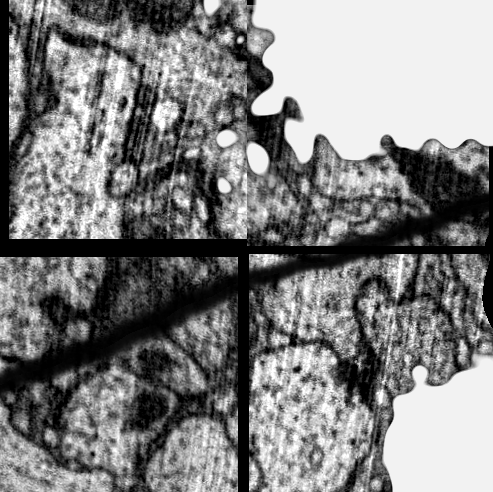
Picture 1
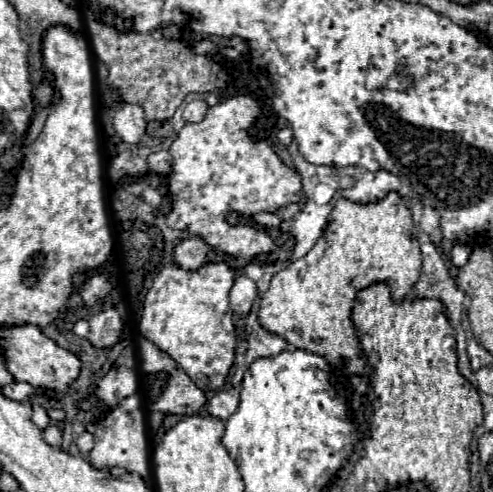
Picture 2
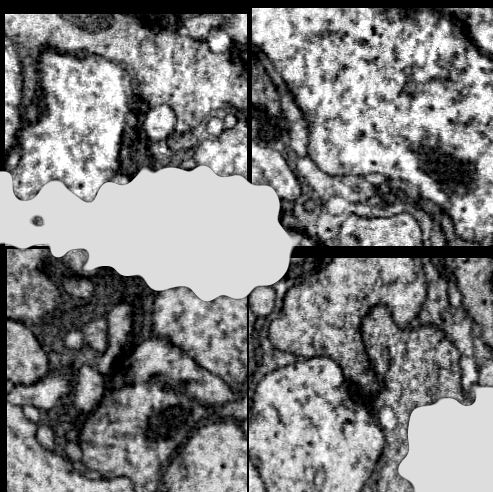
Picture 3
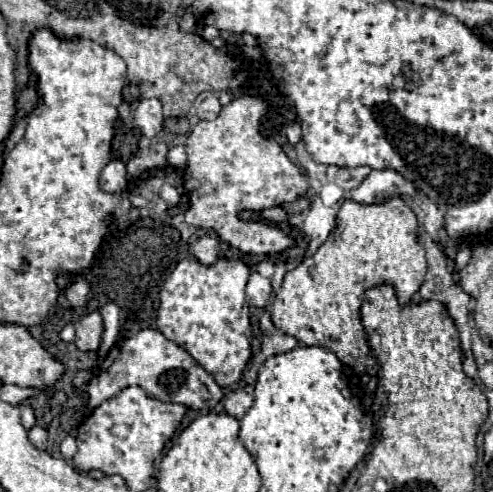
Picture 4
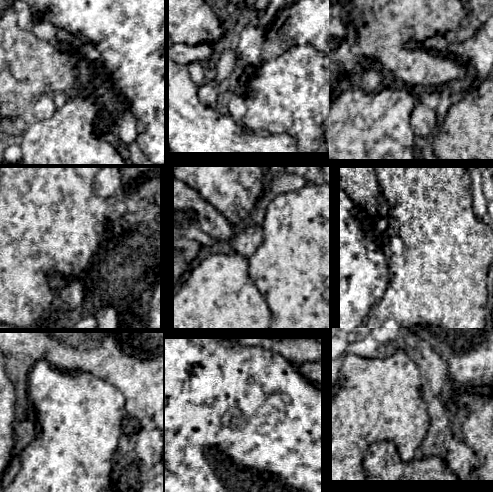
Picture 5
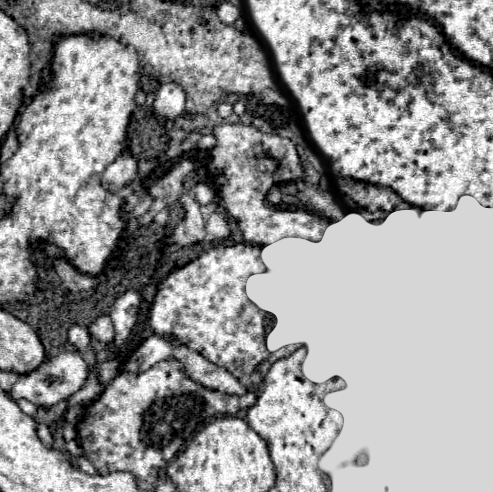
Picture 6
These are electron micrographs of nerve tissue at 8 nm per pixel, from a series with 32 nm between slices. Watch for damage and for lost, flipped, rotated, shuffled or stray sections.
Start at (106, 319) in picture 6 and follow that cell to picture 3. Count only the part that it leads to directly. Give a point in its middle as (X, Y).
(95, 334)

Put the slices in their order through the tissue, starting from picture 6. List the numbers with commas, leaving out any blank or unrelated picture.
6, 3, 1, 5, 4, 2

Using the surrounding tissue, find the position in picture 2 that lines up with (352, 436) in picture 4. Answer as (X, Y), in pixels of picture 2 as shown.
(340, 439)

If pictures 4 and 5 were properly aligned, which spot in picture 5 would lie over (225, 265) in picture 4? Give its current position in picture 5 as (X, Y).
(389, 96)

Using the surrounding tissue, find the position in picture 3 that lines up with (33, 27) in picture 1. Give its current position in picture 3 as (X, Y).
(26, 41)

